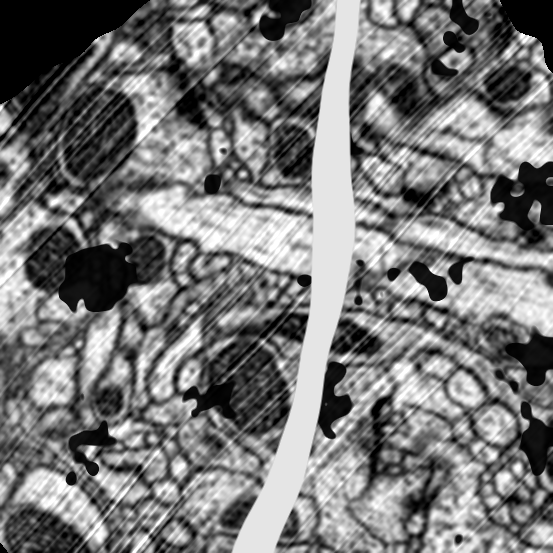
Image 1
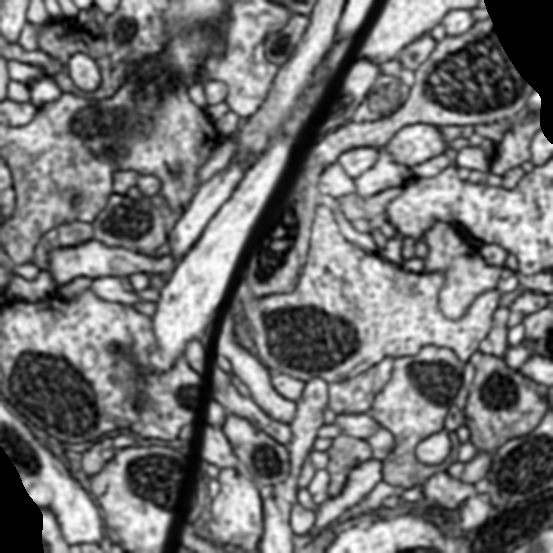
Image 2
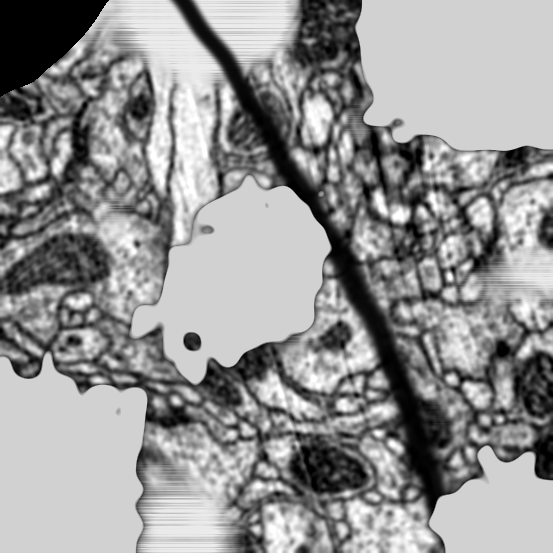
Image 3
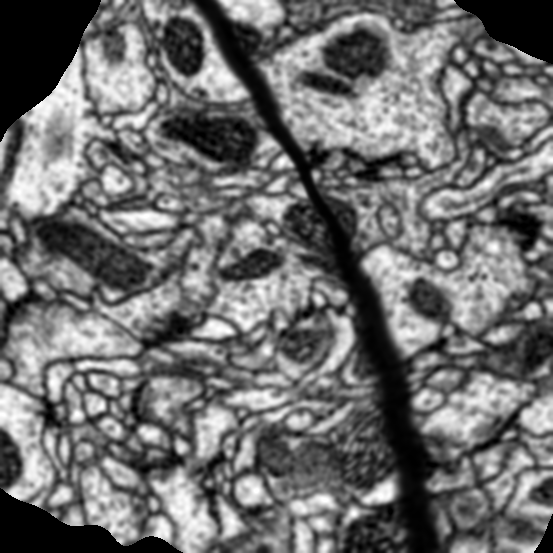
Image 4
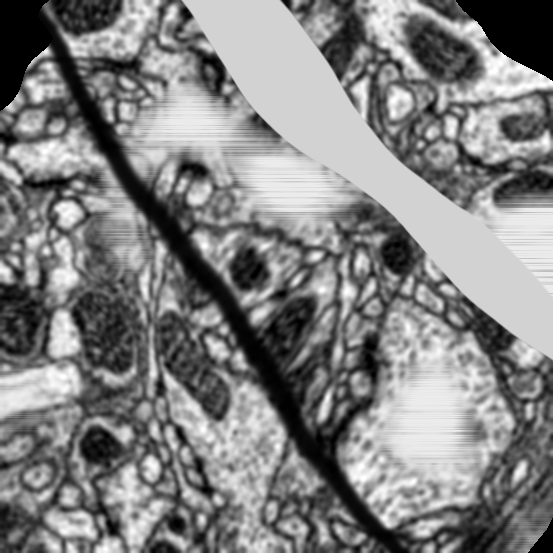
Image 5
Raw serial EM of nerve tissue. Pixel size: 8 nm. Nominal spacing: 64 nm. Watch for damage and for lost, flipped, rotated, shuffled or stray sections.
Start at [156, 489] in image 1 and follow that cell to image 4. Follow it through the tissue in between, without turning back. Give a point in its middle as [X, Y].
[150, 218]

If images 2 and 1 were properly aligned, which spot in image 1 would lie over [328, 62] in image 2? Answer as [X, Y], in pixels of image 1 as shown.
[540, 276]

